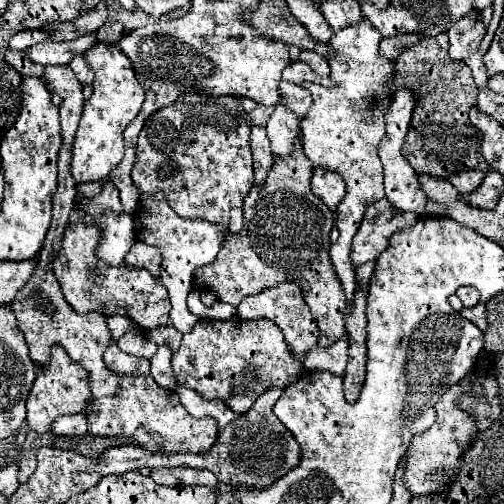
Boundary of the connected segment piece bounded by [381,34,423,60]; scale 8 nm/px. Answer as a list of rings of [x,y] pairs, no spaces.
[[[399,34],[397,38],[383,38],[381,40],[381,52],[383,52],[383,56],[395,60],[407,46],[413,46],[419,40],[423,40],[421,34]]]

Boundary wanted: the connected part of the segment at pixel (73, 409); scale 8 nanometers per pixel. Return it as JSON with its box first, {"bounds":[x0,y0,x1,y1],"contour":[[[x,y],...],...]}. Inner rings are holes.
{"bounds":[27,346,89,432],"contour":[[[53,346],[51,350],[51,364],[45,370],[39,370],[35,384],[27,398],[27,426],[35,432],[49,432],[55,418],[63,414],[79,414],[85,410],[85,404],[89,402],[89,386],[87,386],[87,372],[71,362],[71,358],[65,354],[61,346]],[[73,372],[73,378],[67,374]]]}

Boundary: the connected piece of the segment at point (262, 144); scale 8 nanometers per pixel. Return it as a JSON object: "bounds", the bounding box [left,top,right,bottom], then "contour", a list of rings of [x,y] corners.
{"bounds":[251,124,273,182],"contour":[[[251,124],[251,150],[255,160],[255,182],[263,182],[269,168],[273,166],[273,154],[269,148],[269,138],[265,134],[263,126]]]}

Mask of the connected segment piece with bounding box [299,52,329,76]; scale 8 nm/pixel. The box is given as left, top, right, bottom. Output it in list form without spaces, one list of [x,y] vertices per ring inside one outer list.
[[[301,52],[299,60],[305,60],[319,76],[329,76],[329,66],[327,66],[325,58],[319,56],[317,52]]]

